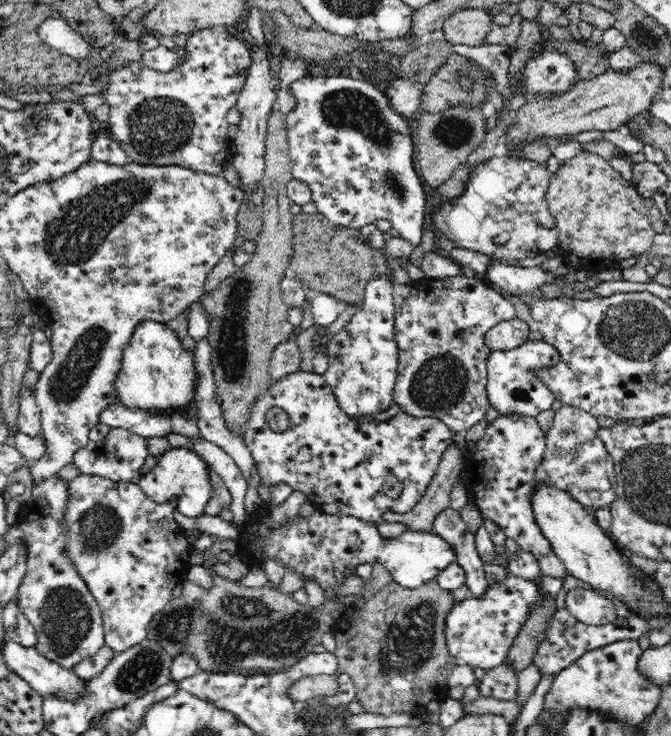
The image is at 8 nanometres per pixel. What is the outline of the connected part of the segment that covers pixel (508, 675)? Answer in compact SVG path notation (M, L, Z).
M506 664L494 666L480 682L479 694L494 696L498 700L515 700L518 694L516 674Z

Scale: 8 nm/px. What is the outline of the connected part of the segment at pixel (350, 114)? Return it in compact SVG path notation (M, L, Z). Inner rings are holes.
M346 73L305 75L290 85L292 94L298 100L296 110L286 118L291 173L294 179L308 185L317 212L330 222L350 229L360 229L382 219L390 221L400 238L416 246L423 235L428 202L426 190L412 163L414 148L408 121L391 106L390 98L378 91L375 85L366 80L352 80Z

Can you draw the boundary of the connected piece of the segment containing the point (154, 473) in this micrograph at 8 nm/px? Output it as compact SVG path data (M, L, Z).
M170 447L158 456L158 463L150 470L150 473L138 478L136 483L141 487L144 495L147 495L152 501L156 503L173 502L176 510L184 514L184 516L188 516L188 518L200 518L200 516L204 516L204 508L212 497L211 474L209 474L207 462L192 448Z

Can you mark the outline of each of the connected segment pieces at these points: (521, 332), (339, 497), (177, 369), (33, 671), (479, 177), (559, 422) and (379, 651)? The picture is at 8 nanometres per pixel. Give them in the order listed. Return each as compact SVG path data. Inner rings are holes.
M517 317L502 321L487 332L484 342L487 343L490 351L512 350L530 340L528 338L530 327Z
M301 370L279 380L272 379L269 387L258 395L242 439L251 450L262 485L270 487L274 483L286 482L294 491L304 493L317 512L356 517L373 525L384 522L382 514L412 511L426 495L443 452L453 443L451 428L431 415L398 412L380 424L356 422L354 416L339 407L323 375ZM274 406L284 409L289 416L290 425L281 433L272 431L266 423L266 412Z
M142 321L136 325L128 346L122 352L120 364L120 372L116 374L116 382L112 384L117 404L152 413L187 413L192 405L196 405L194 389L197 376L192 364L192 352L182 350L178 336L166 323Z
M4 640L3 659L7 663L8 670L14 674L18 674L23 678L34 690L38 691L43 697L48 695L56 695L64 697L68 701L73 701L82 695L85 695L87 683L79 676L76 676L71 670L56 664L56 662L42 656L36 651L36 647L27 647L11 640Z
M493 156L469 169L470 174L465 186L466 193L457 199L444 201L435 207L433 228L438 236L446 236L454 242L456 248L465 248L470 252L480 252L490 258L490 263L505 263L509 266L519 264L524 258L534 258L548 250L557 250L558 232L544 202L548 190L550 171L546 165L528 159L512 159L506 156Z
M564 405L555 412L553 423L546 433L546 450L543 452L542 467L550 477L549 485L558 490L568 492L585 508L590 511L598 509L608 509L612 502L615 502L615 462L607 451L607 447L598 435L600 426L596 417L585 410L580 410L575 406Z
M434 578L428 582L422 584L417 588L408 588L400 586L393 579L382 590L371 597L362 607L350 608L346 610L346 614L342 614L342 618L336 623L332 629L333 634L336 636L336 646L333 651L334 656L338 659L339 671L349 674L353 683L355 684L356 696L355 700L364 707L364 712L375 715L391 715L393 712L410 712L416 708L416 706L429 706L435 707L433 697L439 688L443 687L443 683L449 676L453 668L457 665L456 659L450 654L447 643L445 642L445 620L448 614L450 614L453 606L455 605L454 596L450 590L444 590Z

